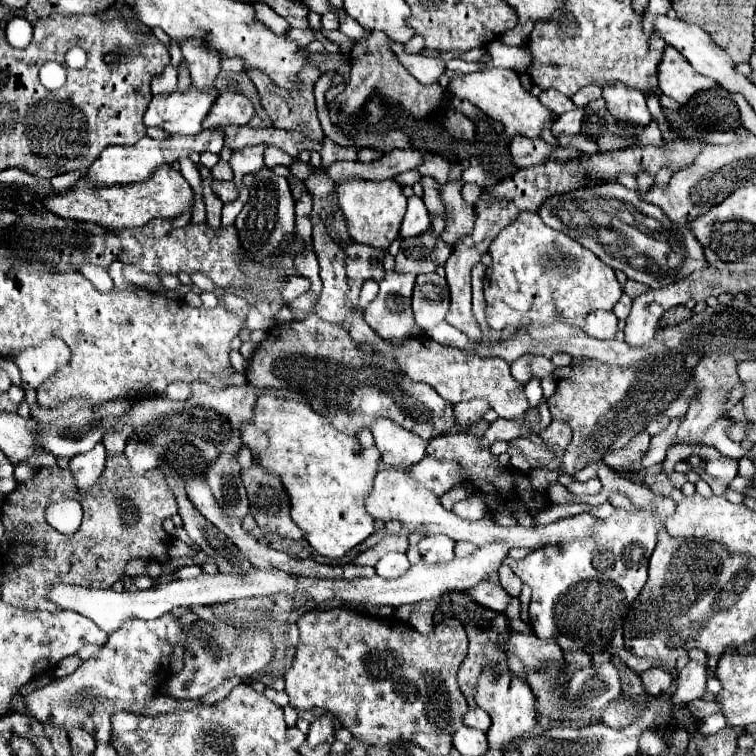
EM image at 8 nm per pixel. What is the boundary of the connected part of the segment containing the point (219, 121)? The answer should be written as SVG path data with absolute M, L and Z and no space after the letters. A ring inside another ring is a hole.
M221 93L203 121L203 127L247 125L255 113L253 101L243 93Z

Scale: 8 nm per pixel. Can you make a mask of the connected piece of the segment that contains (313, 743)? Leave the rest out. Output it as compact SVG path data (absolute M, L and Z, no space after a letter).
M319 715L313 719L309 733L307 733L307 745L309 747L317 747L319 743L325 743L331 735L335 733L333 721L327 715Z

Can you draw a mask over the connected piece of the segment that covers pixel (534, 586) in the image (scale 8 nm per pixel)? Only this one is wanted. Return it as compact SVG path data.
M647 507L615 509L611 517L599 521L599 527L595 527L595 531L587 535L587 539L577 539L559 545L545 545L529 553L521 561L505 559L511 571L533 591L529 617L535 635L539 635L541 639L555 639L561 649L583 649L589 655L597 651L621 647L623 623L631 603L635 601L635 597L639 595L639 591L647 581L647 565L657 545L657 533L659 533L659 521L651 509Z

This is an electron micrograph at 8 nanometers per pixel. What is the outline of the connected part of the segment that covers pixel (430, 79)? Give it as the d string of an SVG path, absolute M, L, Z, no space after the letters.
M399 53L397 55L399 63L419 81L419 83L435 83L441 73L445 71L445 61L439 57L425 57L425 55L409 55L409 53Z

